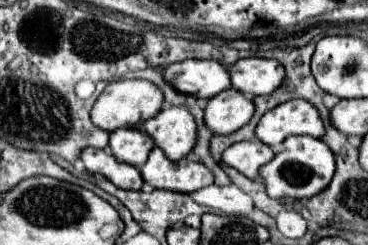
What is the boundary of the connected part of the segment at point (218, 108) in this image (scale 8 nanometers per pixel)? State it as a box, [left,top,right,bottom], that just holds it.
[205,88,253,134]

